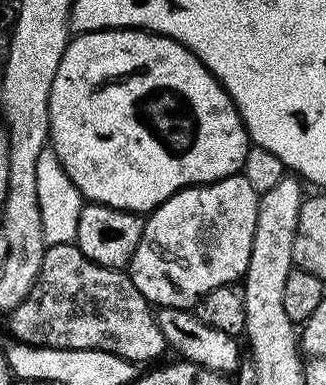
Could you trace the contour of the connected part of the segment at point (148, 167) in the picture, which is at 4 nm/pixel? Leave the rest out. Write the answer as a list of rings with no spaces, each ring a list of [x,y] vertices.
[[[107,28],[105,30],[92,30],[89,32],[79,33],[77,36],[71,37],[64,56],[60,60],[60,68],[56,68],[56,80],[52,80],[52,92],[50,93],[50,142],[55,156],[59,158],[60,164],[63,166],[64,172],[71,178],[72,184],[76,186],[82,194],[83,199],[89,200],[91,203],[100,206],[111,206],[117,210],[133,210],[135,214],[145,215],[147,212],[157,208],[164,200],[168,200],[178,190],[185,190],[188,186],[200,186],[203,182],[218,182],[222,178],[227,178],[241,171],[246,152],[248,149],[248,135],[246,126],[242,123],[242,117],[238,115],[238,109],[234,107],[233,100],[226,93],[222,83],[214,77],[214,74],[194,55],[186,46],[182,46],[176,40],[166,38],[162,34],[152,34],[148,30],[135,30],[133,28]]]

